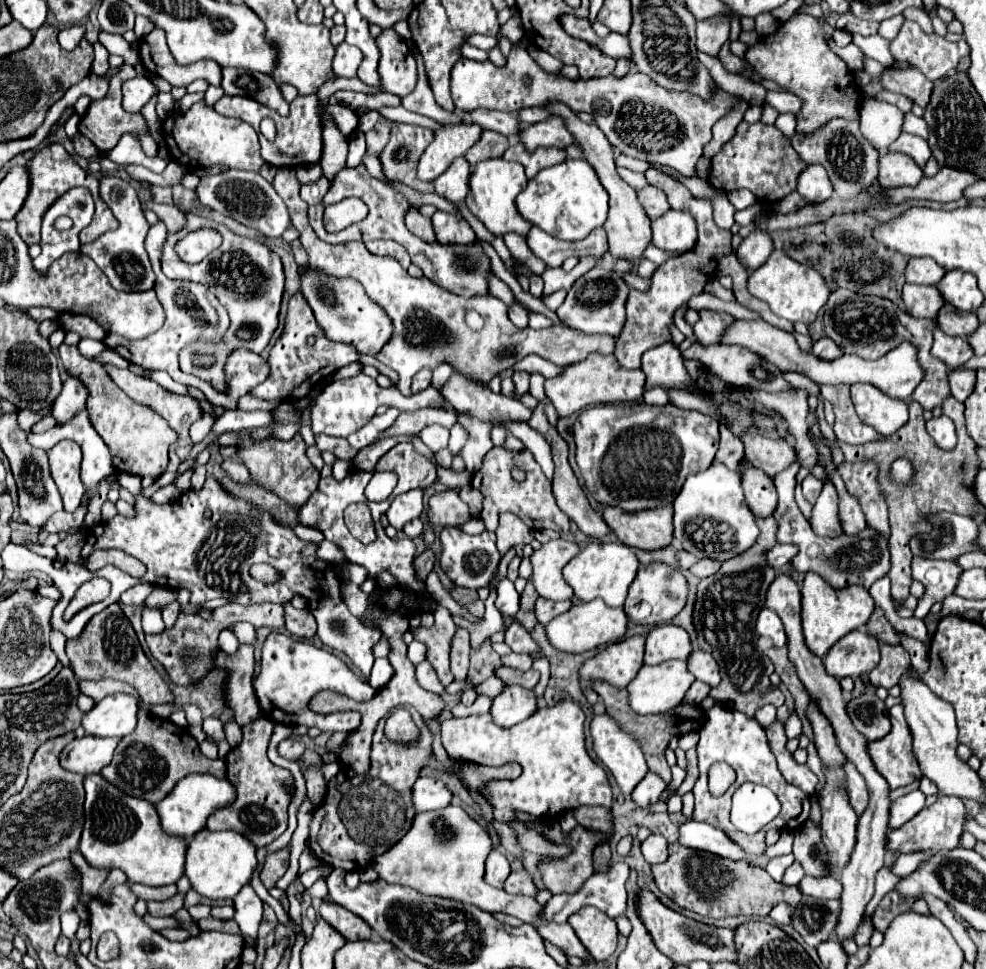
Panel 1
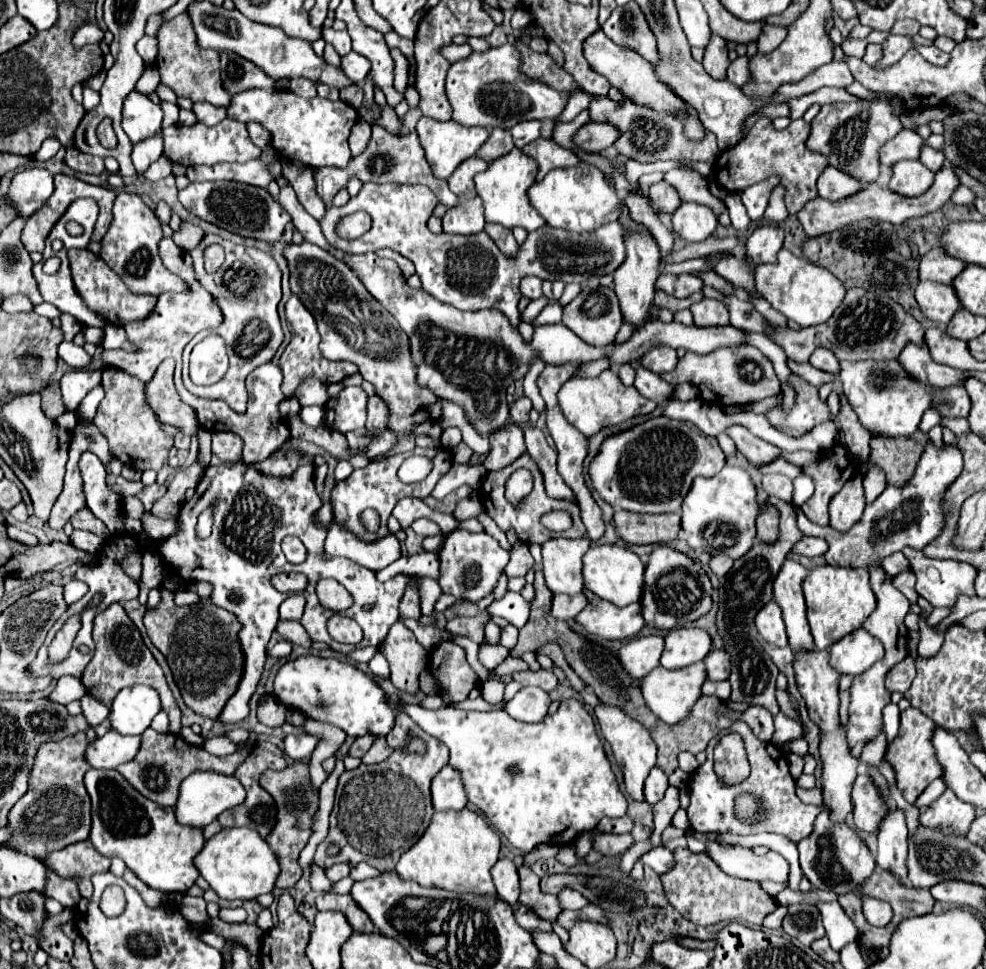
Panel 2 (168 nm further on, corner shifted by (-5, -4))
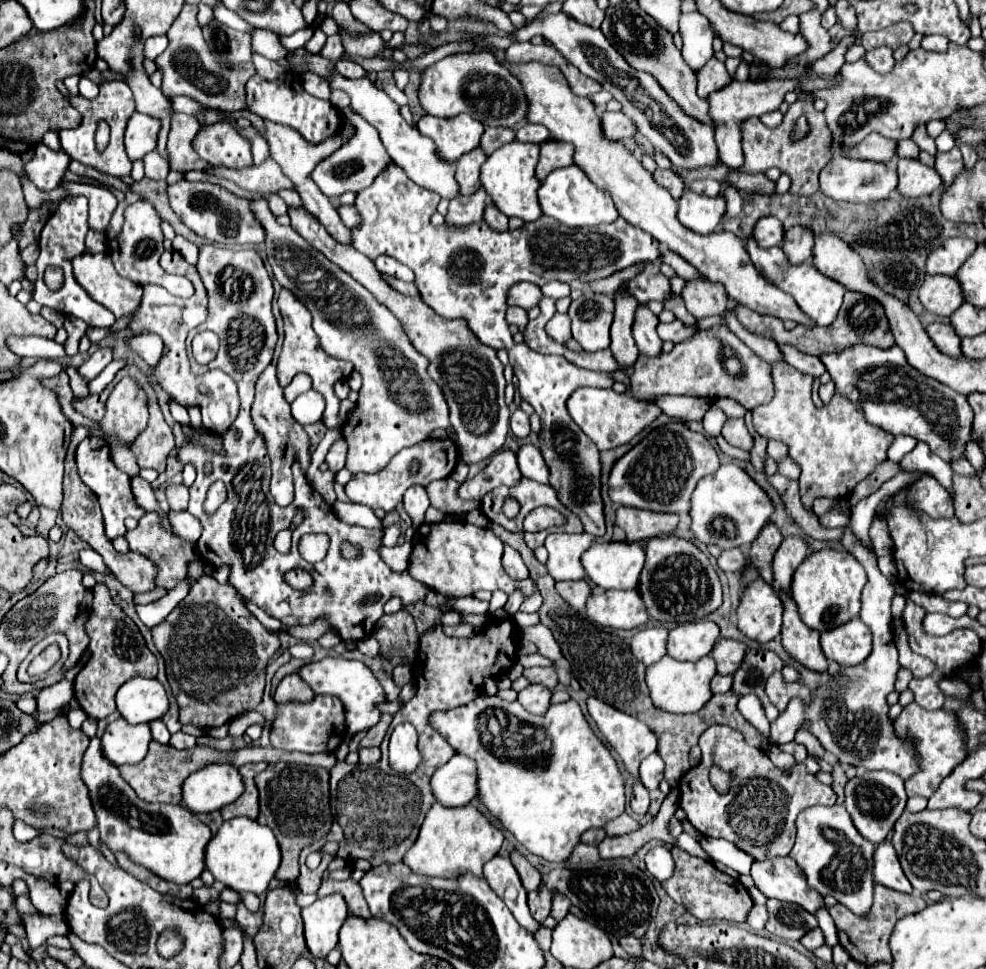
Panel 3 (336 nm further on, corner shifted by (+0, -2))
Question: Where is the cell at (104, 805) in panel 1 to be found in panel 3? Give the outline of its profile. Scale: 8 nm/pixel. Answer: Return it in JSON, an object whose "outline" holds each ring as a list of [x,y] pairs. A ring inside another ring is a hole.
{"outline":[[[92,737],[82,763],[82,779],[90,791],[100,837],[112,851],[126,851],[134,863],[144,865],[158,877],[172,883],[190,883],[204,871],[204,853],[212,831],[182,805],[140,801],[134,789],[122,779],[118,767],[102,757],[100,739]]]}

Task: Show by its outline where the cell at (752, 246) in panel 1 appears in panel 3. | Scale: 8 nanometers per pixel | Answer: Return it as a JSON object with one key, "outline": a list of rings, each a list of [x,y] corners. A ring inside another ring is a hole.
{"outline":[[[768,215],[768,217],[758,219],[758,223],[754,227],[754,239],[760,247],[764,247],[764,249],[776,247],[776,245],[780,245],[782,237],[784,237],[784,227],[776,217]]]}

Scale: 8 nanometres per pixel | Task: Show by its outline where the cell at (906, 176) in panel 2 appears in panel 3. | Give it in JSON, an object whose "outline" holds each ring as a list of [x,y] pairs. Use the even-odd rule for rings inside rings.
{"outline":[[[900,159],[898,175],[898,191],[904,197],[924,197],[942,187],[942,179],[938,177],[936,169],[920,163],[918,159]]]}

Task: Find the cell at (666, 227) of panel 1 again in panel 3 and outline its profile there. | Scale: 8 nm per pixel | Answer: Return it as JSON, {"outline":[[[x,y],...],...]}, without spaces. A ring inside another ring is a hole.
{"outline":[[[686,191],[678,203],[680,203],[678,209],[680,223],[702,235],[712,233],[726,213],[726,201],[722,195],[706,197]]]}

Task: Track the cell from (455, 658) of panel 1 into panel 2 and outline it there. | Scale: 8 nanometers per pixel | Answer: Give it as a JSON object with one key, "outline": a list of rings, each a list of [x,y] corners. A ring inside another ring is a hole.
{"outline":[[[483,610],[474,617],[455,617],[449,620],[445,626],[452,634],[467,635],[469,639],[476,643],[484,640],[484,627],[487,622],[488,612]],[[481,613],[485,613],[485,617],[481,617]]]}

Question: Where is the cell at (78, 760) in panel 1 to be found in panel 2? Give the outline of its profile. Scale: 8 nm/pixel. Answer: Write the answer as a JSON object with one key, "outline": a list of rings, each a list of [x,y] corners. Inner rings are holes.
{"outline":[[[107,731],[103,737],[89,743],[85,751],[85,761],[91,769],[117,769],[121,763],[127,763],[139,751],[139,735],[119,735]]]}

